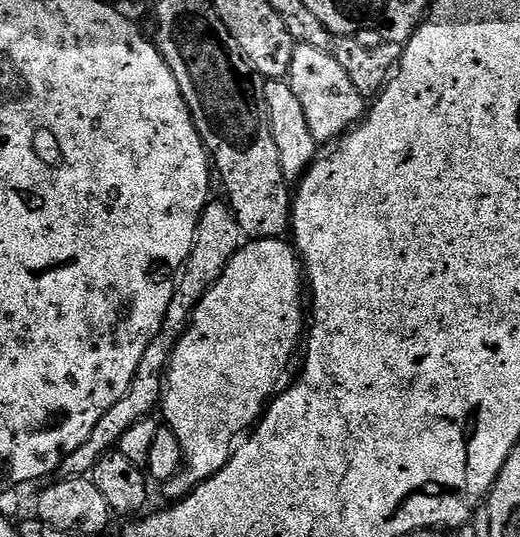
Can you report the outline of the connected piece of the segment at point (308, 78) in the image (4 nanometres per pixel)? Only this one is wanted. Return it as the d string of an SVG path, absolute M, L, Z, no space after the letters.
M298 44L287 80L303 107L303 115L307 115L307 127L318 143L333 143L344 137L367 112L366 94L351 83L347 71L339 67L339 59L335 59L329 49Z

